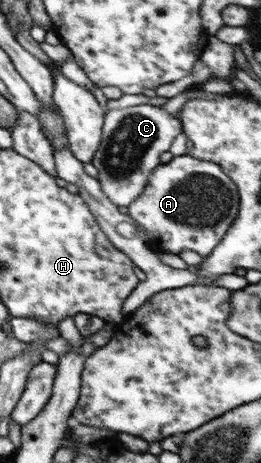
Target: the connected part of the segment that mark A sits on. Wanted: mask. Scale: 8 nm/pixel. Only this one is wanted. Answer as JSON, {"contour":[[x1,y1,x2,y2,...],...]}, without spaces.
{"contour":[[188,154,175,156,167,163,161,163,151,173,149,178,149,184,145,186,145,189,137,196,137,199,128,206,128,215,132,217,137,224,139,224,147,232,148,246,154,251,160,251,164,253,179,254,182,250,193,250,200,254,200,256,208,256,214,250,214,247,223,239,228,228,234,219,237,217,239,211,239,192,236,184,232,182,232,179,222,172,219,164,215,162,208,162,207,160,198,160,194,156]]}

